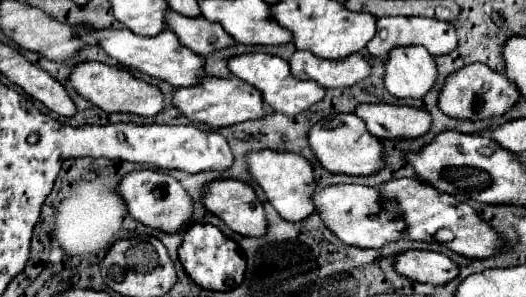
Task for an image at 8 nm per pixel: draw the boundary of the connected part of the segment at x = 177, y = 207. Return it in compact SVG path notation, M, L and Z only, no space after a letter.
M156 170L128 172L118 182L116 192L124 200L128 214L148 228L156 228L156 230L164 230L164 232L176 232L176 230L184 230L192 222L190 220L192 202L188 198L186 190L180 186L178 180L174 180L166 172L156 172Z

